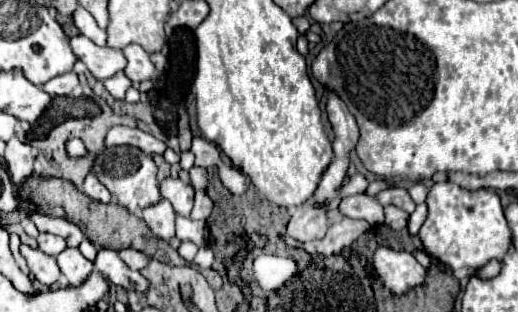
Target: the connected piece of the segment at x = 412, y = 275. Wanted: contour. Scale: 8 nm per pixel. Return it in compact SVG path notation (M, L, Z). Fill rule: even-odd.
M377 248L373 254L373 264L377 266L377 274L381 276L383 284L393 294L403 294L409 288L423 284L427 273L426 269L407 251Z

